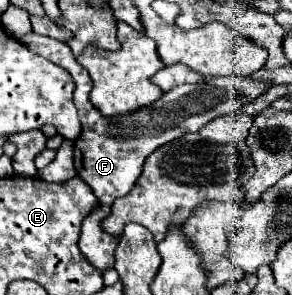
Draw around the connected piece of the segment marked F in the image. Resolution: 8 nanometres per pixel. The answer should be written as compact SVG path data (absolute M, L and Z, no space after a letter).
M34 32L26 34L26 38L22 38L22 44L28 50L38 52L38 56L48 58L50 62L66 68L76 82L74 104L78 108L82 134L74 142L74 166L78 170L78 176L92 190L96 190L96 198L102 202L102 206L84 220L78 246L88 258L88 262L100 270L110 270L114 266L114 248L118 246L118 238L120 238L104 232L102 220L110 216L112 202L120 196L126 196L134 188L138 176L142 174L142 166L146 158L162 144L168 144L188 132L198 132L204 124L208 124L218 116L234 114L244 104L252 102L270 88L270 84L252 78L238 78L238 90L236 90L236 78L208 78L202 84L176 86L170 92L164 92L162 98L158 98L154 104L146 108L134 110L130 114L122 114L118 118L102 118L102 114L98 114L98 108L90 106L90 90L92 90L90 74L86 74L86 68L82 68L76 62L70 46L66 46L60 40L46 38Z

